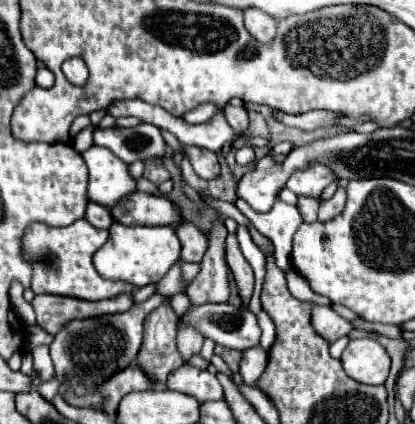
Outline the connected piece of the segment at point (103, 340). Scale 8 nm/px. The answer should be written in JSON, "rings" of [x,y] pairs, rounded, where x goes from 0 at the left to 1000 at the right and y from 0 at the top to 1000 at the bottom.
{"rings":[[[431,689],[422,698],[393,698],[373,693],[359,708],[325,717],[316,731],[292,741],[253,741],[234,750],[200,750],[200,755],[171,755],[161,759],[128,797],[123,807],[123,844],[133,858],[133,882],[147,906],[166,896],[195,896],[200,910],[214,920],[234,920],[248,901],[258,901],[282,877],[301,873],[325,844],[345,807],[345,759],[359,736],[369,736],[378,722],[407,717],[427,745],[446,745],[465,712],[446,689]]]}

